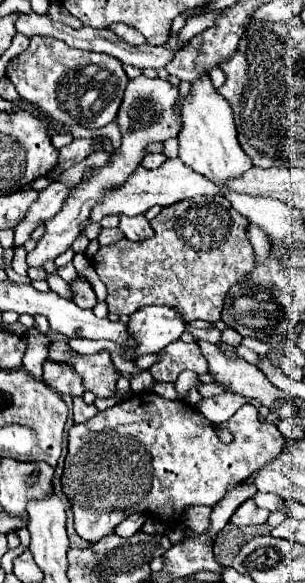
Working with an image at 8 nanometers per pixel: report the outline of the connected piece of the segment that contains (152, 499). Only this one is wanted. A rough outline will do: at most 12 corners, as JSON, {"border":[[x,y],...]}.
{"border":[[139,392],[69,428],[61,476],[89,544],[181,522],[285,446],[253,404],[217,424]]}

